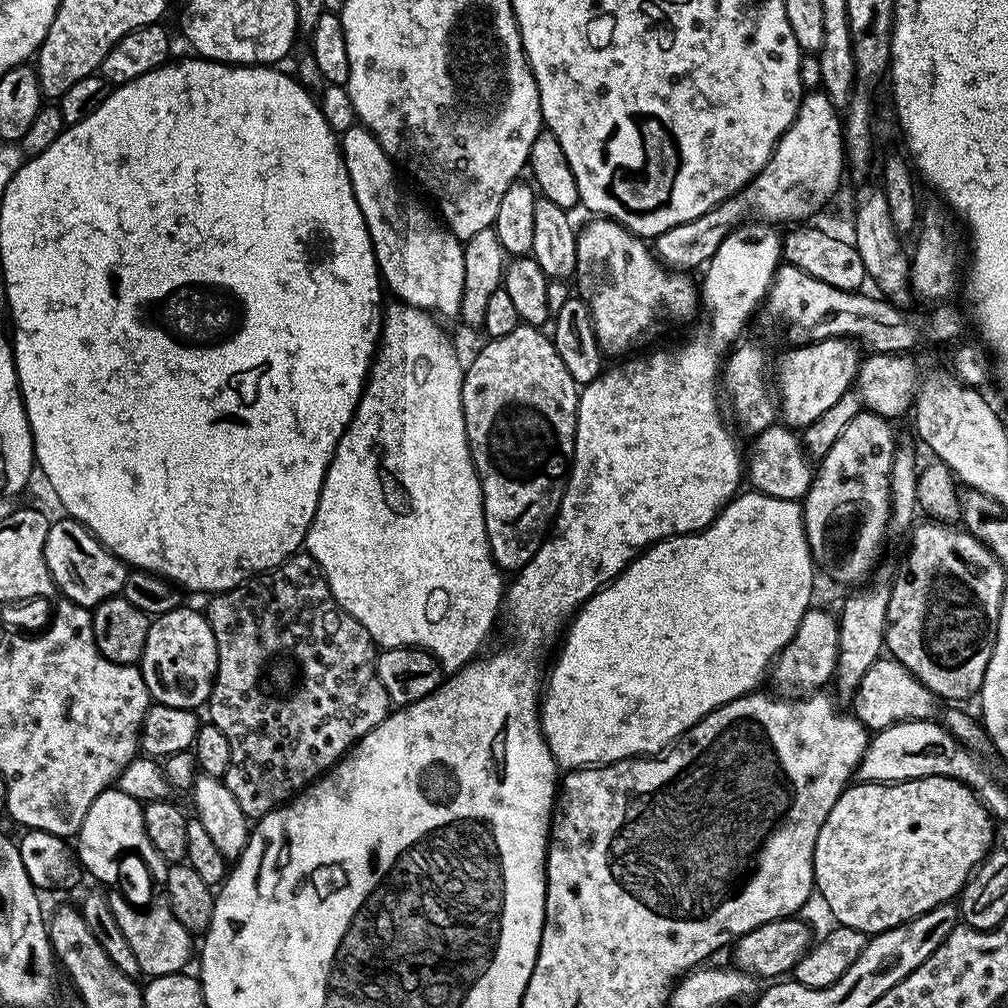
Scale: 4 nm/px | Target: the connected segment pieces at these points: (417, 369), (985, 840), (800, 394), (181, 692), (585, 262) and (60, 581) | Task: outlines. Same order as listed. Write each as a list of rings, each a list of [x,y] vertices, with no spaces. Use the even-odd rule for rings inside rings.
[[[392,302],[384,308],[384,323],[380,329],[380,342],[372,369],[364,384],[364,393],[338,442],[322,490],[318,498],[318,510],[308,527],[303,542],[307,555],[314,557],[318,566],[328,579],[330,590],[341,608],[348,612],[364,629],[371,634],[373,641],[381,649],[385,648],[423,648],[437,662],[445,673],[457,672],[464,665],[477,659],[484,639],[492,632],[492,623],[501,615],[502,601],[506,591],[506,580],[502,569],[492,561],[492,551],[488,545],[486,522],[484,521],[484,501],[480,498],[480,479],[472,461],[466,438],[466,422],[462,414],[462,382],[465,365],[456,357],[456,348],[448,341],[446,333],[440,329],[441,321],[431,312],[422,308],[411,308],[403,302]]]
[[[927,776],[917,780],[898,780],[895,784],[853,783],[845,788],[838,798],[838,802],[834,802],[834,810],[830,810],[830,814],[826,814],[826,822],[822,826],[822,830],[818,830],[818,842],[814,846],[814,862],[812,863],[815,891],[824,899],[825,906],[832,911],[837,925],[853,928],[865,934],[875,934],[897,928],[899,924],[905,924],[908,920],[926,914],[926,910],[934,910],[940,904],[947,904],[959,897],[965,884],[968,883],[968,877],[980,867],[984,857],[994,847],[992,824],[994,825],[994,817],[988,807],[961,780],[951,780],[945,776]]]
[[[851,339],[817,340],[803,346],[792,346],[774,368],[774,388],[778,393],[778,408],[785,425],[803,430],[812,424],[842,394],[846,394],[856,382],[856,372],[860,368],[862,352]]]
[[[181,606],[155,617],[149,623],[146,646],[138,667],[148,687],[148,695],[155,703],[193,710],[199,709],[199,704],[200,707],[207,705],[208,695],[212,692],[212,681],[216,679],[217,666],[218,654],[214,634],[210,630],[207,615],[203,611],[195,612],[192,608]]]
[[[592,218],[576,234],[578,262],[574,283],[580,287],[578,295],[588,303],[594,318],[598,346],[609,357],[627,357],[631,348],[642,347],[667,328],[690,323],[702,308],[697,281],[695,284],[691,275],[661,264],[655,251],[644,244],[647,243],[629,228],[607,218]]]
[[[71,518],[53,519],[48,526],[44,557],[59,595],[65,600],[89,610],[97,608],[104,600],[123,593],[130,568],[113,552],[106,550],[85,524]]]

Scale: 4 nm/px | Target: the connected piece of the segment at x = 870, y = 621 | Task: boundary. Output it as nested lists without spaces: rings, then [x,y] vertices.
[[[888,582],[886,584],[871,584],[857,587],[853,591],[856,592],[853,596],[845,598],[844,609],[838,612],[840,629],[838,630],[838,662],[836,663],[834,685],[836,684],[837,692],[835,695],[841,701],[847,700],[848,702],[855,697],[859,690],[859,683],[862,682],[862,676],[882,656],[886,648],[884,631],[888,621],[892,584]]]

